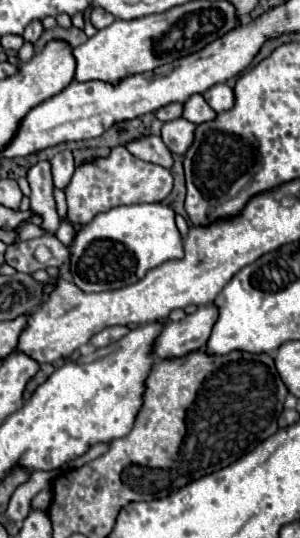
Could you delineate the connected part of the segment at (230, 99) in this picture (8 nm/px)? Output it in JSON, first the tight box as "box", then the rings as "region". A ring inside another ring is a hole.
{"box":[202,84,234,112],"region":[[[216,84],[216,86],[208,88],[202,96],[216,112],[224,112],[234,106],[234,92],[228,84]]]}

